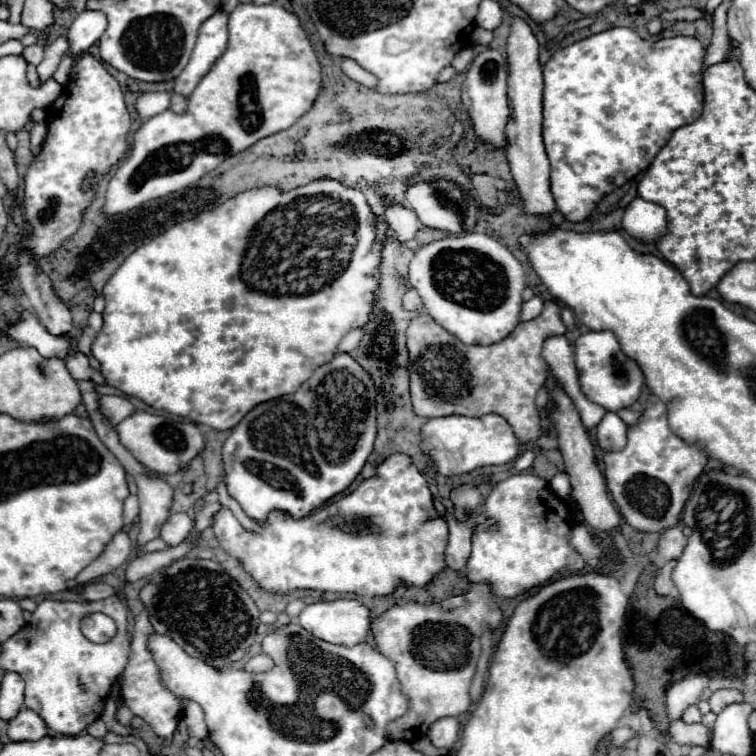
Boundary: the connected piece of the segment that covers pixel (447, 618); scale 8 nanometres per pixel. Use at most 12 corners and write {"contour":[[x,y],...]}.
{"contour":[[488,583],[372,619],[410,711],[386,727],[416,741],[470,707]]}

